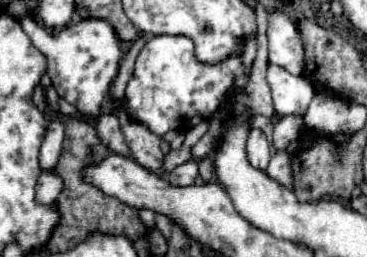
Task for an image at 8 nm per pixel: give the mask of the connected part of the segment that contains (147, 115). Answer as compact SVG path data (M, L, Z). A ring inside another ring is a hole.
M158 35L150 37L136 59L134 75L126 87L126 107L138 121L146 123L158 137L176 129L190 131L200 121L206 121L224 101L234 77L244 73L242 57L232 55L218 65L198 63L194 43L188 37Z

